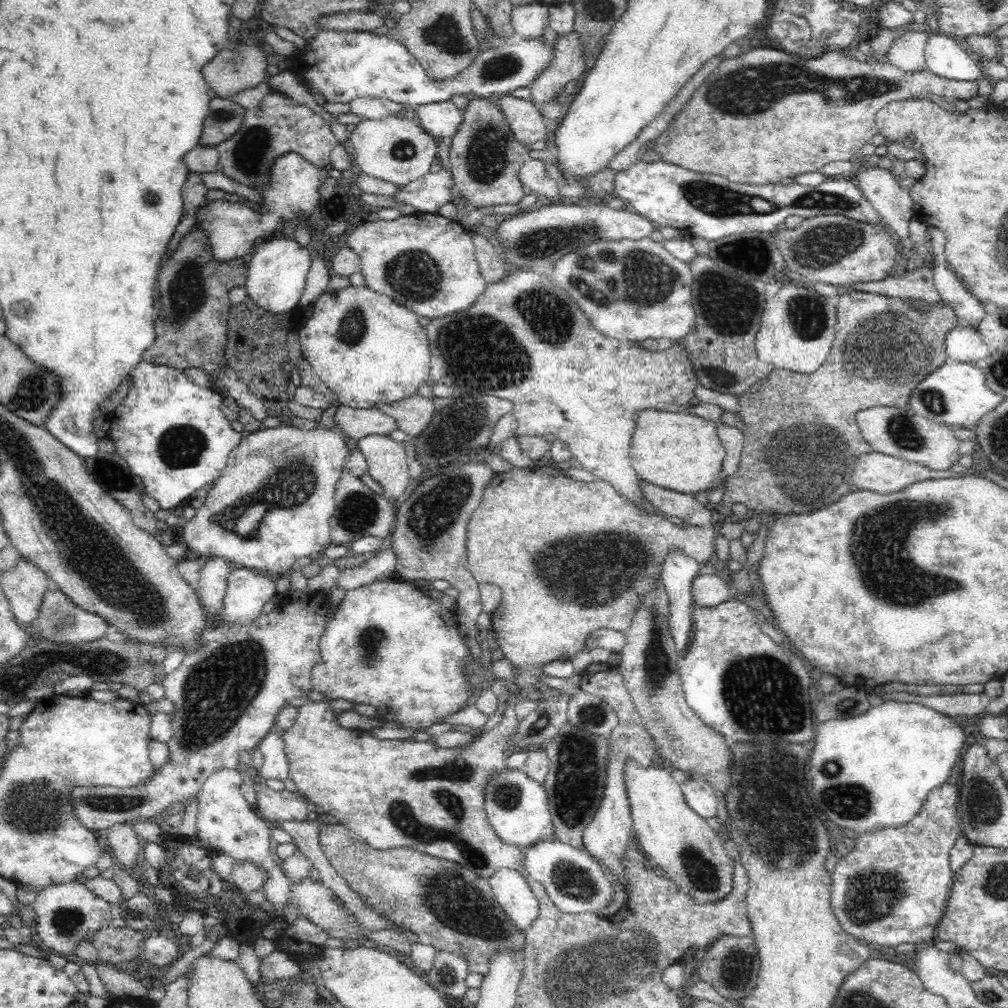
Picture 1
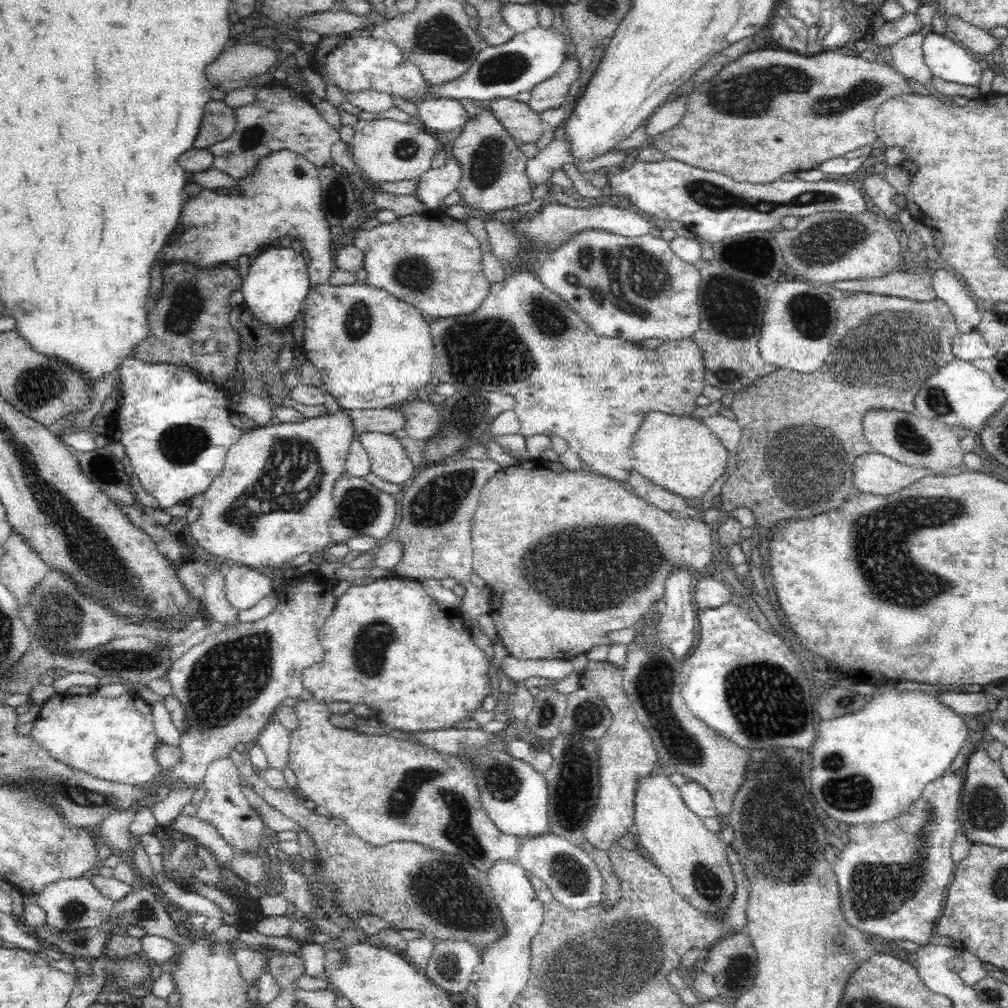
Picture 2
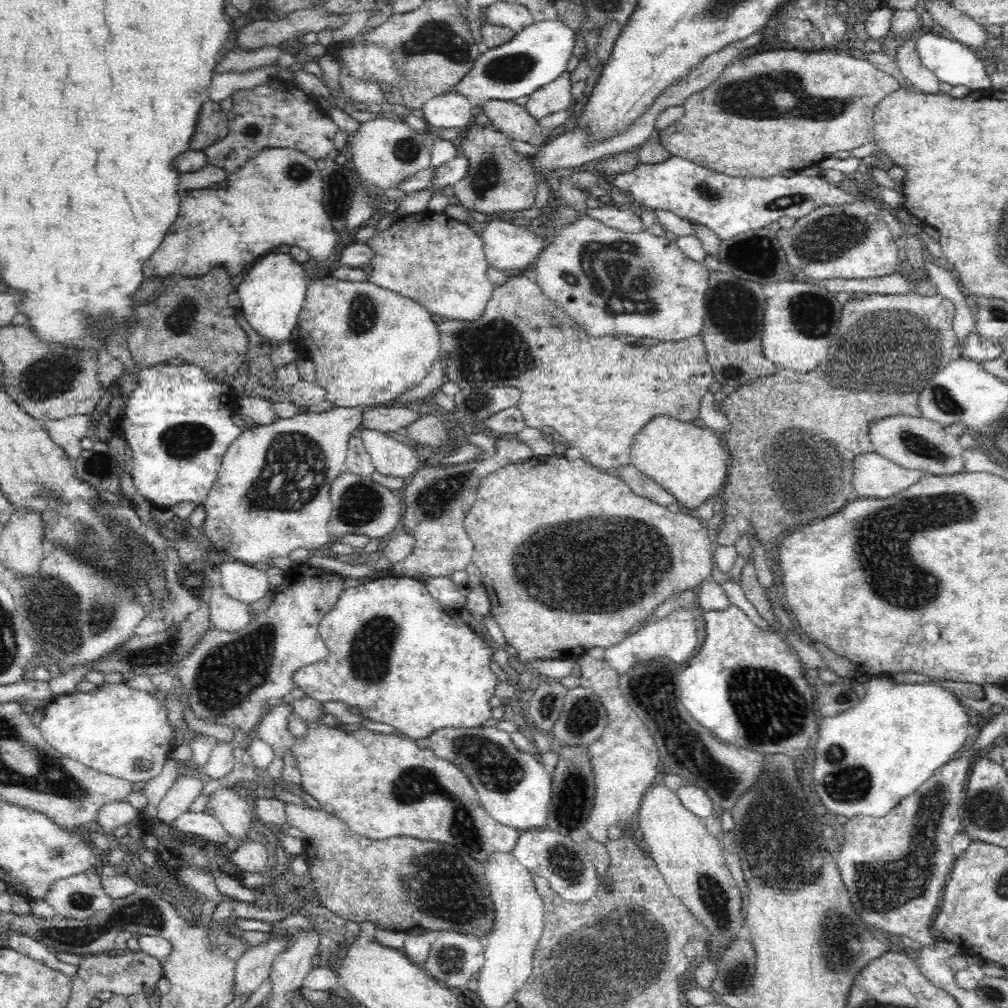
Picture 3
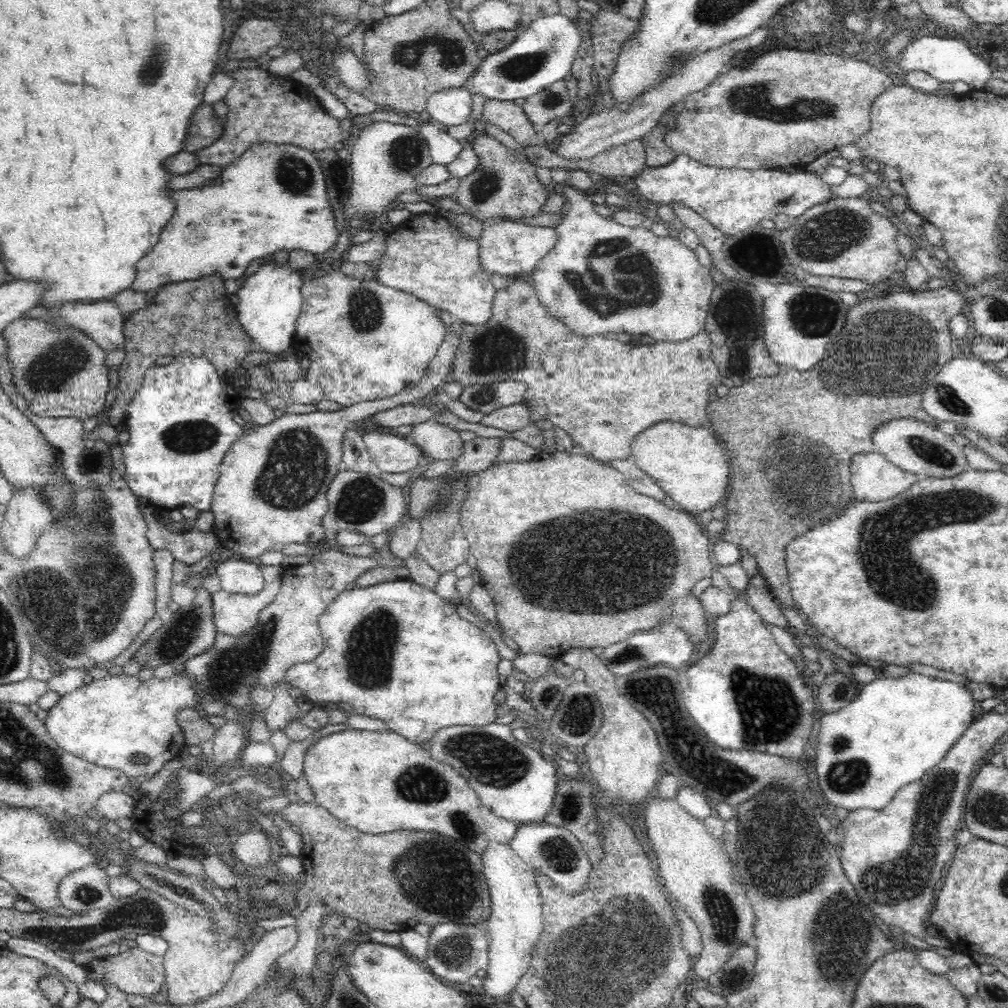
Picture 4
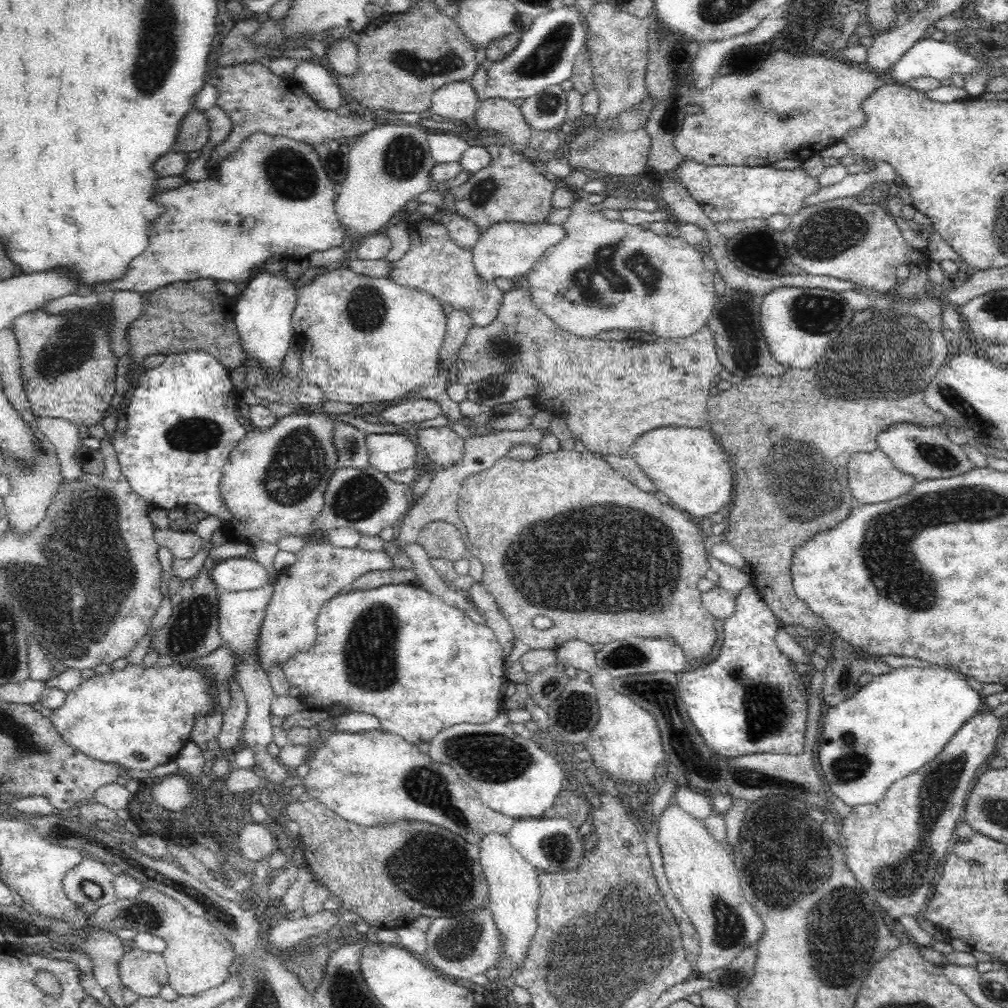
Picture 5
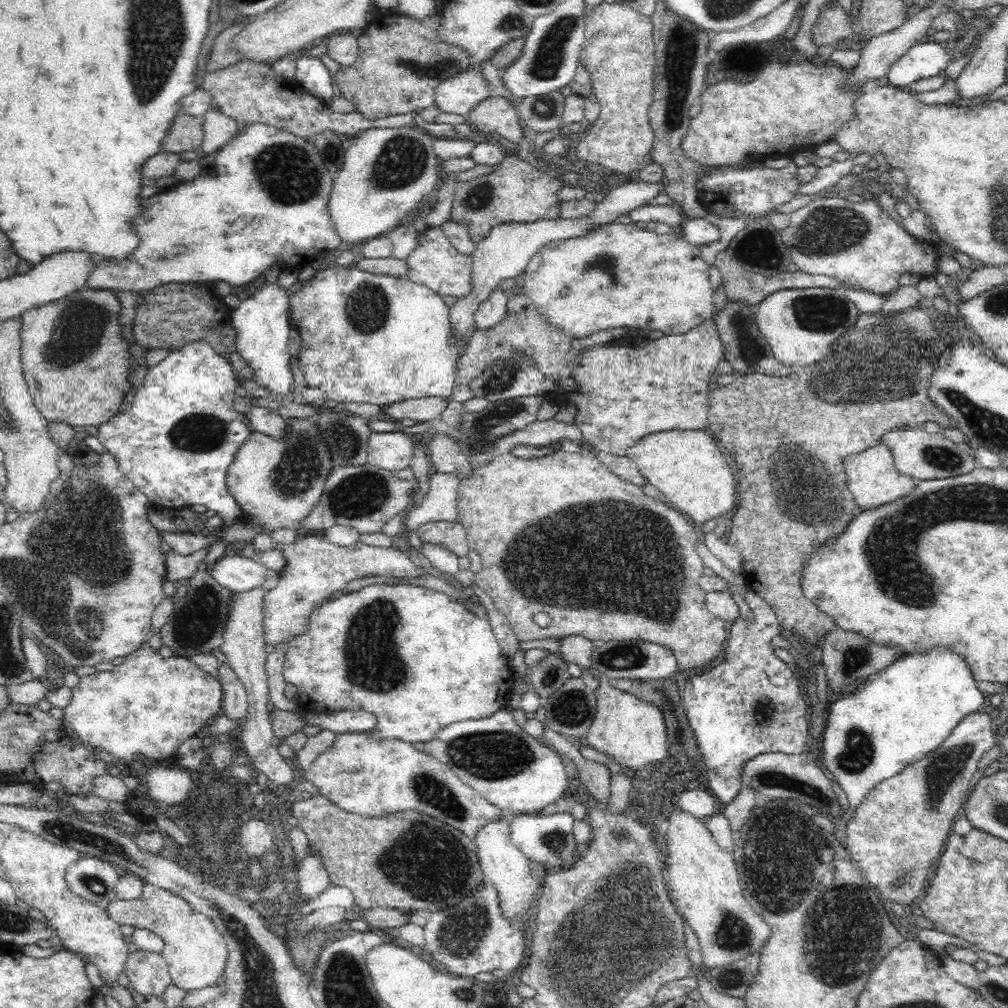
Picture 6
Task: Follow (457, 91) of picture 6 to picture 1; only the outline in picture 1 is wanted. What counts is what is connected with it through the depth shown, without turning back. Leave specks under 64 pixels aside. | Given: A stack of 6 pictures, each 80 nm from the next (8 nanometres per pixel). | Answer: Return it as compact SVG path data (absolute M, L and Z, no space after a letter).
M450 101L426 103L416 106L414 118L430 136L446 141L456 133L462 112Z

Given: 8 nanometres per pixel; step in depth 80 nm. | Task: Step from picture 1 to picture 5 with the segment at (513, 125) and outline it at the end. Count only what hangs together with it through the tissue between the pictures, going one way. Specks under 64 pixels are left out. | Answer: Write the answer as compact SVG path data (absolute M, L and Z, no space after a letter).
M490 95L484 102L478 104L477 110L472 116L472 119L475 129L500 132L506 136L510 145L515 148L523 148L532 142L530 125L523 116L520 107L516 107L512 101L507 101L506 99Z

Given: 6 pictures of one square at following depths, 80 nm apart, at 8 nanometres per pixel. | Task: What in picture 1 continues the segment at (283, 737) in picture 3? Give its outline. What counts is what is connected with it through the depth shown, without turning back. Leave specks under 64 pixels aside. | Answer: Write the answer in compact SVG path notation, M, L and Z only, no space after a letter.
M274 728L267 735L257 747L264 755L264 764L259 768L259 775L266 780L276 779L284 782L289 777L289 768L282 729Z

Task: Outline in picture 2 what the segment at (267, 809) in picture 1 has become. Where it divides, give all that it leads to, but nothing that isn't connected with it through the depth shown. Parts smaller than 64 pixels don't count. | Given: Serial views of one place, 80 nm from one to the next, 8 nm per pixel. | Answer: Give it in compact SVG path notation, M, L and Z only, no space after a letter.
M261 774L255 777L256 782L249 785L258 796L304 828L316 843L323 864L322 868L318 867L318 877L336 890L336 900L352 918L352 925L357 923L358 912L372 912L396 928L420 930L422 937L434 946L446 940L464 941L477 947L480 955L503 937L503 918L492 898L487 876L466 860L416 842L372 846L342 820L310 814L308 808L298 803L304 797L295 789L272 789Z

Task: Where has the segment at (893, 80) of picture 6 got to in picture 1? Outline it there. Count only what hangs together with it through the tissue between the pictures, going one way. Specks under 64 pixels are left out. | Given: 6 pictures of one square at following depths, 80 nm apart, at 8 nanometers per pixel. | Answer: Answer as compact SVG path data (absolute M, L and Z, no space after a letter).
M930 33L925 44L925 64L932 73L954 81L977 81L980 77L977 58L959 39Z

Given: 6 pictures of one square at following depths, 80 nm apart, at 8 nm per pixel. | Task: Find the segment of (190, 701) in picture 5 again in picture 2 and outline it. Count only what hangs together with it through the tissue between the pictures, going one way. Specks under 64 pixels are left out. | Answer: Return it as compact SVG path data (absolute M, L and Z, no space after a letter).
M55 694L40 705L40 711L33 721L33 736L41 747L49 752L52 759L78 769L82 773L88 773L108 782L126 783L127 785L146 787L148 780L154 782L161 776L163 769L154 760L154 748L156 748L156 734L154 734L154 720L152 720L152 708L140 700L134 694L122 694L118 698L104 698L90 694L88 696L71 696L67 694Z

